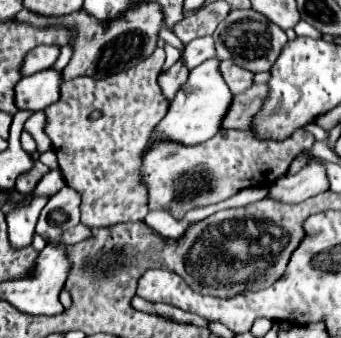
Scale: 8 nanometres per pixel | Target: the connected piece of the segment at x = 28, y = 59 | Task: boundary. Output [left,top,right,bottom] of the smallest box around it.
[20,46,60,76]

